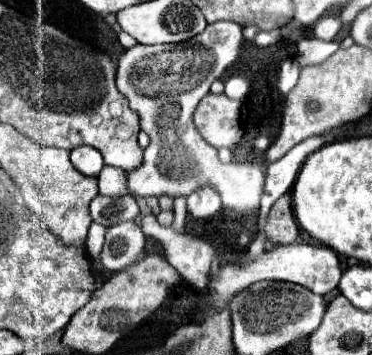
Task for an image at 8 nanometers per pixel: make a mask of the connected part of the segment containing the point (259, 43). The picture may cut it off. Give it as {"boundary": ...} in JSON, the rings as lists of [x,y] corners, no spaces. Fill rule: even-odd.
{"boundary":[[[274,29],[274,31],[260,31],[252,43],[256,47],[270,47],[276,45],[278,41],[280,41],[280,29]]]}

